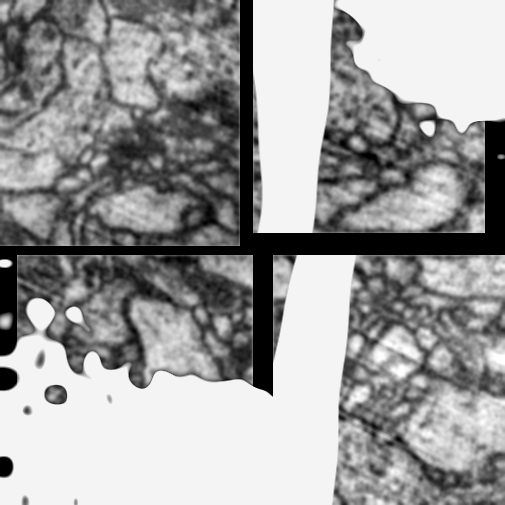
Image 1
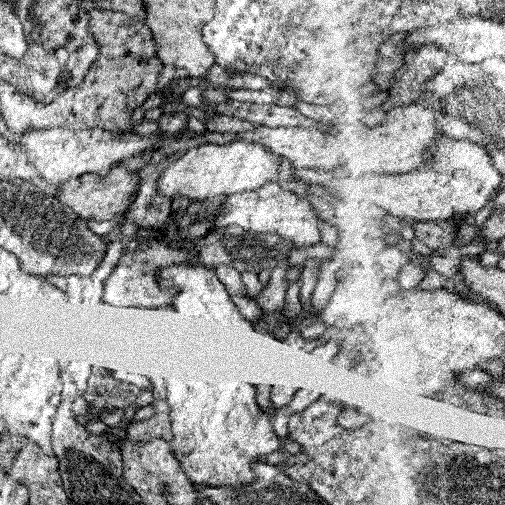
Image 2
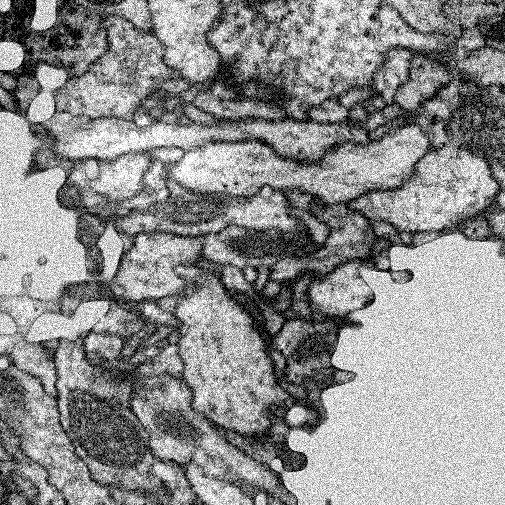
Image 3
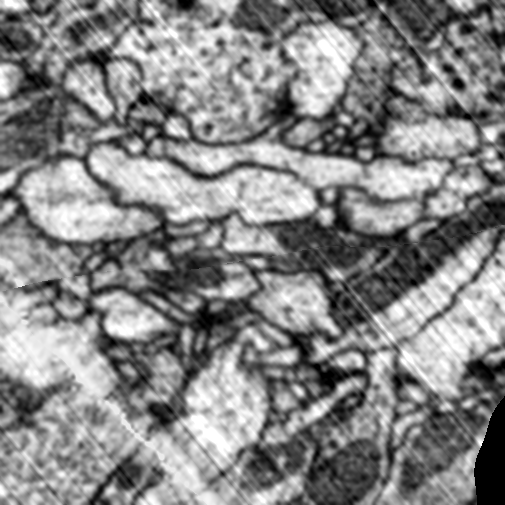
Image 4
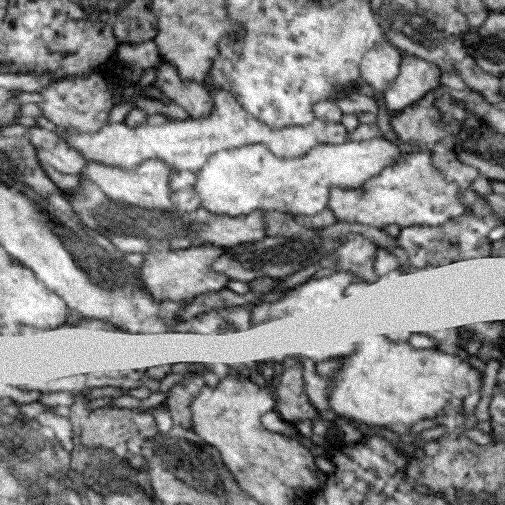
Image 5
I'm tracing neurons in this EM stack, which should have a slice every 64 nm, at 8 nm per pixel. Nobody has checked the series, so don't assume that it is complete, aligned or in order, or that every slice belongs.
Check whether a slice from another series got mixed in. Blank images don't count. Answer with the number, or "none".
none

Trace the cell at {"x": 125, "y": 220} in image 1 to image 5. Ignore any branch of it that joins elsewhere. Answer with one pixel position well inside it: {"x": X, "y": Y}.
{"x": 239, "y": 185}

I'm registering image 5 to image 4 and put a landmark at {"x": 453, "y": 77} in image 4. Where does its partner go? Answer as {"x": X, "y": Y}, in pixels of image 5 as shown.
{"x": 50, "y": 45}

